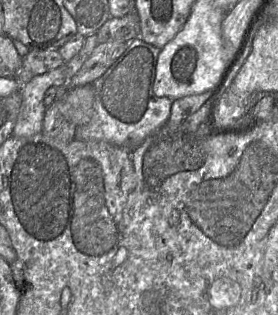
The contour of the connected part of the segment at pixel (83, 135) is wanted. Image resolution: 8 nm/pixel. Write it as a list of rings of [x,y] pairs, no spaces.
[[[140,36],[128,43],[126,51],[102,76],[92,82],[94,115],[89,123],[77,126],[75,139],[107,141],[117,146],[135,148],[168,122],[173,100],[169,97],[158,97],[153,92],[160,50]]]

